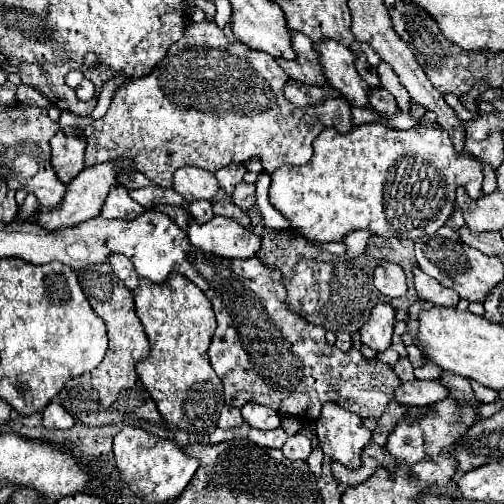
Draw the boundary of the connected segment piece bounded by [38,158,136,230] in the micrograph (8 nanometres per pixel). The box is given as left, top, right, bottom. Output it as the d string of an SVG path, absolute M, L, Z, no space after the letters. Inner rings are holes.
M116 158L112 162L102 162L98 166L90 166L90 168L84 168L76 178L74 182L68 184L68 192L66 192L66 198L62 200L62 204L54 210L40 210L38 212L38 224L44 226L46 230L60 230L60 228L70 228L70 226L78 226L82 224L84 220L90 220L90 218L96 218L100 214L100 208L110 192L112 186L118 186L118 174L120 172L128 172L128 174L134 174L136 168L134 168L134 160L132 158Z

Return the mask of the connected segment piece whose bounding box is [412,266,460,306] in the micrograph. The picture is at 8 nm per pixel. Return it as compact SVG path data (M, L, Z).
M414 266L414 288L418 292L418 298L422 300L430 300L432 304L442 304L442 306L456 306L460 296L450 290L444 288L440 282L434 282L434 278L430 278L428 274L424 274L420 270L420 266Z

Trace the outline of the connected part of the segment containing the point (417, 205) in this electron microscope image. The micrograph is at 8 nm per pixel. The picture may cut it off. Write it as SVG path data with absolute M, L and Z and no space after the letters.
M360 124L360 126L352 126L350 132L340 134L336 128L324 128L318 138L314 140L314 156L306 166L280 166L278 170L272 172L272 186L270 186L270 202L290 220L292 228L296 228L304 238L308 238L310 242L340 242L344 238L346 232L350 230L370 230L372 234L380 234L384 238L410 238L410 240L418 240L422 234L434 234L440 226L444 226L454 210L454 196L456 196L456 188L464 186L468 196L472 200L482 196L482 180L484 180L484 166L478 158L474 158L472 154L458 154L450 136L446 134L446 130L442 130L440 126L424 126L418 124L410 130L392 130L392 128L384 128L384 124Z

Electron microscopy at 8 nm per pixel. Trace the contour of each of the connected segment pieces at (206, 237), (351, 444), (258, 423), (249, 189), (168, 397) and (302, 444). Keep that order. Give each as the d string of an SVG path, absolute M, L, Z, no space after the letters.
M214 216L206 224L190 222L190 244L222 258L250 258L260 250L260 236L226 216Z
M326 402L316 420L316 436L326 456L356 468L360 466L360 452L370 444L372 432L354 412L344 410L336 402Z
M246 402L242 406L242 418L252 428L260 428L260 430L274 430L280 426L280 414L256 402Z
M240 182L232 194L232 202L242 208L244 212L252 210L254 204L256 204L256 192L254 192L254 184L248 184L248 182Z
M172 272L168 276L168 280L162 284L154 284L148 278L140 278L140 284L136 290L132 290L132 294L134 294L134 302L136 302L136 314L138 314L140 322L144 324L146 336L152 344L150 354L136 364L136 372L142 380L142 384L154 398L158 412L162 414L162 418L168 424L174 424L196 436L212 434L216 430L218 414L224 406L224 394L222 394L222 382L208 362L208 346L210 346L212 334L216 330L216 318L214 318L210 300L204 296L204 292L196 284L192 284L180 272L176 272L176 274Z
M294 434L294 436L288 438L286 446L282 446L282 452L290 460L306 460L312 452L312 442L304 434Z

